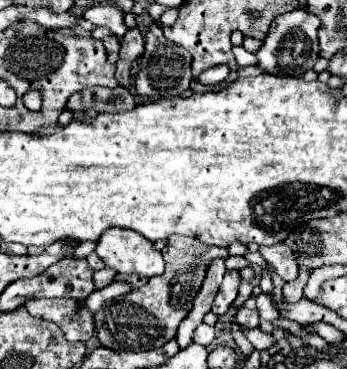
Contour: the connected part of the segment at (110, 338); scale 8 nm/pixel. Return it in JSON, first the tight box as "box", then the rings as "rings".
{"box":[94,235,228,351],"rings":[[[176,235],[168,239],[162,255],[166,261],[166,271],[162,277],[152,277],[144,287],[108,301],[94,315],[94,325],[102,347],[114,351],[148,351],[168,343],[176,335],[180,321],[192,309],[192,301],[200,291],[208,265],[214,259],[226,259],[228,251],[224,247],[204,245],[194,237]]]}

